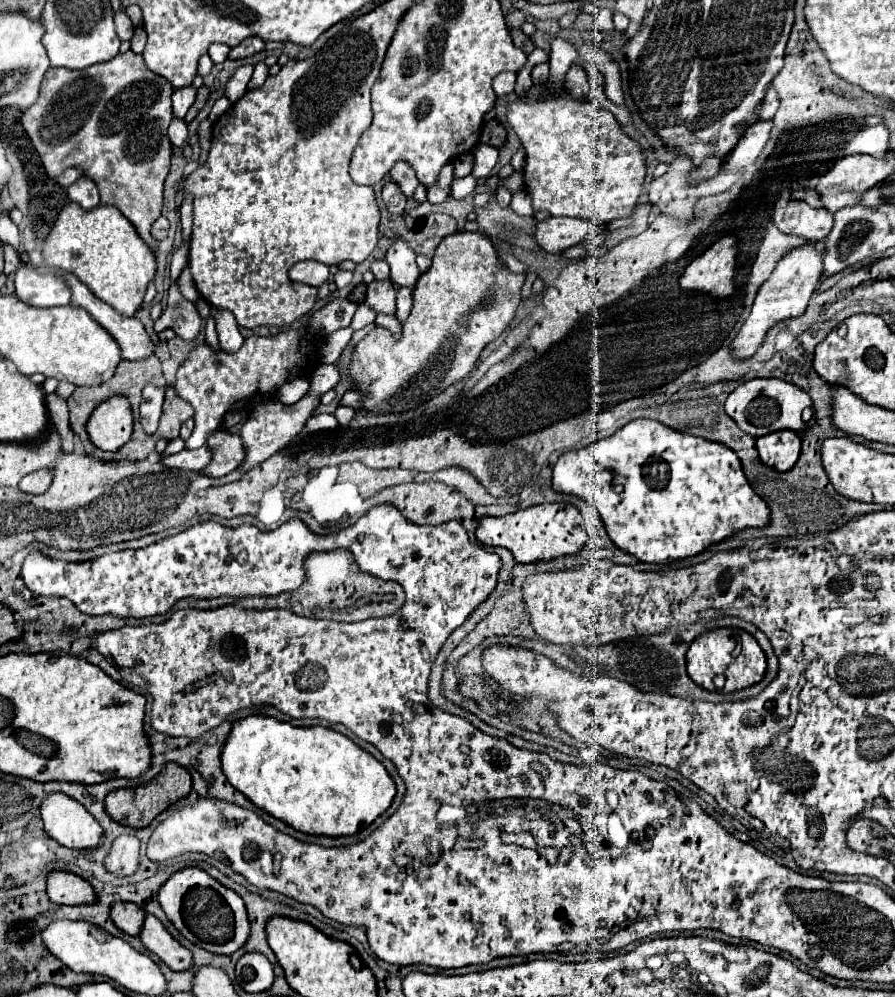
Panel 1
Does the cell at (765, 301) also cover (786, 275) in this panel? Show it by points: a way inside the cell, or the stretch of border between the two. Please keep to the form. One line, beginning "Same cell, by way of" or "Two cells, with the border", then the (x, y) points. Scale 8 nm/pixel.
Same cell, by way of (769, 286)

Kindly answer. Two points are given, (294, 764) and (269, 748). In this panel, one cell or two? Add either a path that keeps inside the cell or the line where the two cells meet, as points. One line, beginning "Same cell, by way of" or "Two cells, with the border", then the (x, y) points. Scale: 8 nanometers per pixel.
Same cell, by way of (296, 750)

